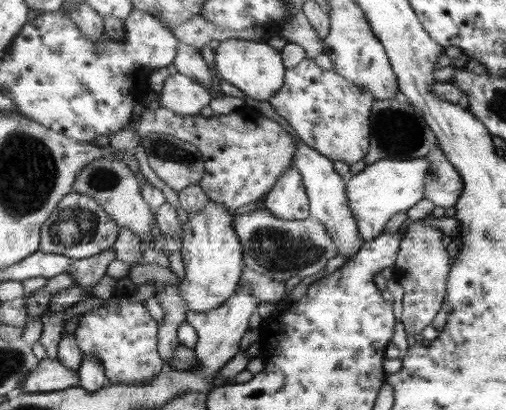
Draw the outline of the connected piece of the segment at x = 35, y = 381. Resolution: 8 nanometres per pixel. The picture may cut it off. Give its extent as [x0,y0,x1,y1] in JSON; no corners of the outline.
[21,360,80,393]

